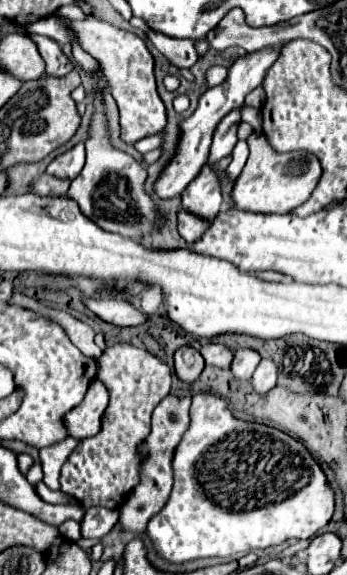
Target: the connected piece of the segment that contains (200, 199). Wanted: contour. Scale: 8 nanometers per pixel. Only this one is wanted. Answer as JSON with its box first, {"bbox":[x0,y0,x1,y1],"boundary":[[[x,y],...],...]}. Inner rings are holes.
{"bbox":[183,167,221,221],"boundary":[[[203,167],[203,171],[185,187],[183,191],[183,209],[205,219],[213,221],[221,207],[221,189],[217,175],[211,167]]]}

